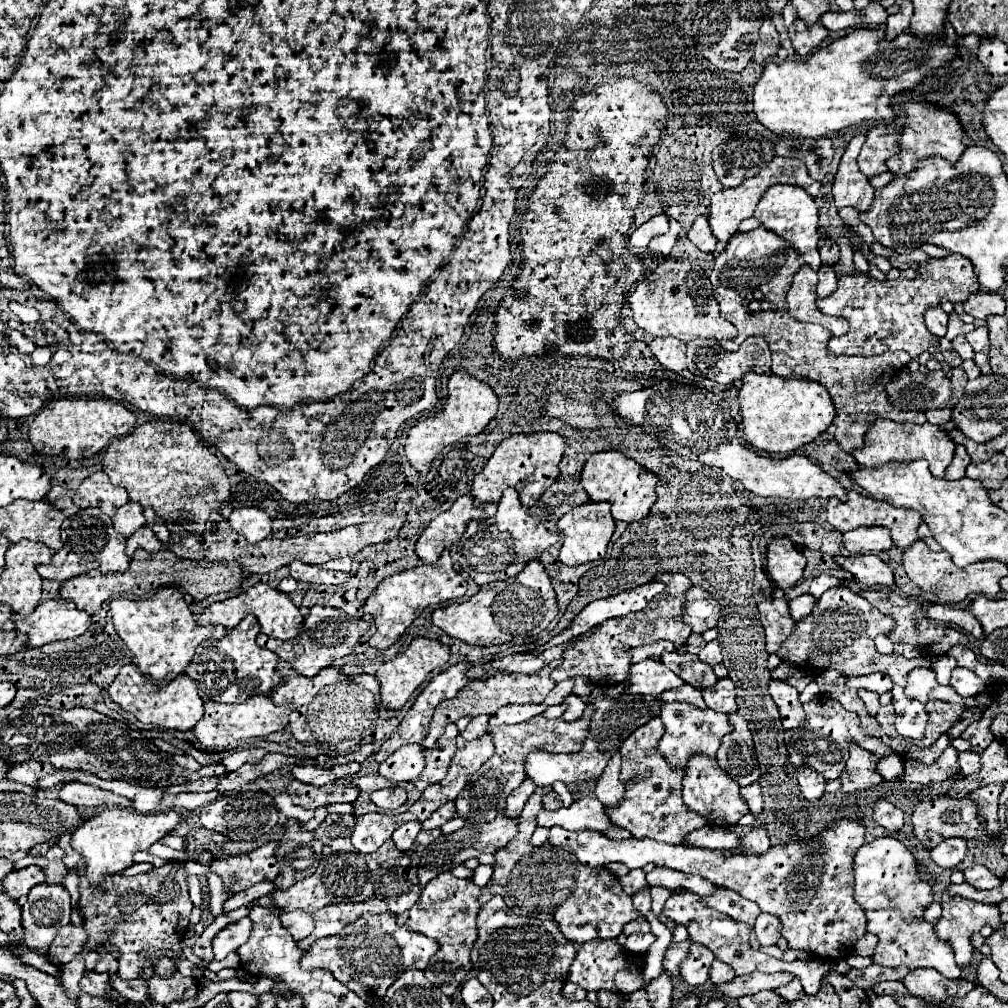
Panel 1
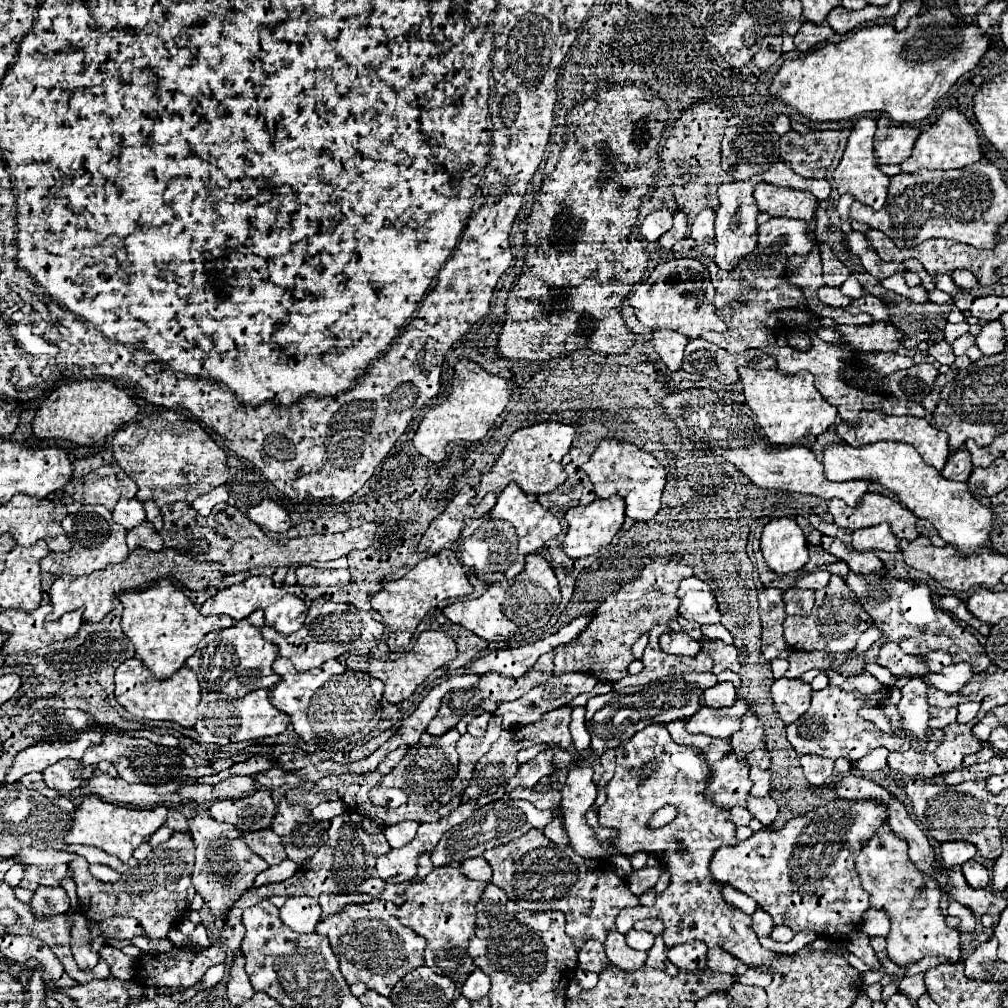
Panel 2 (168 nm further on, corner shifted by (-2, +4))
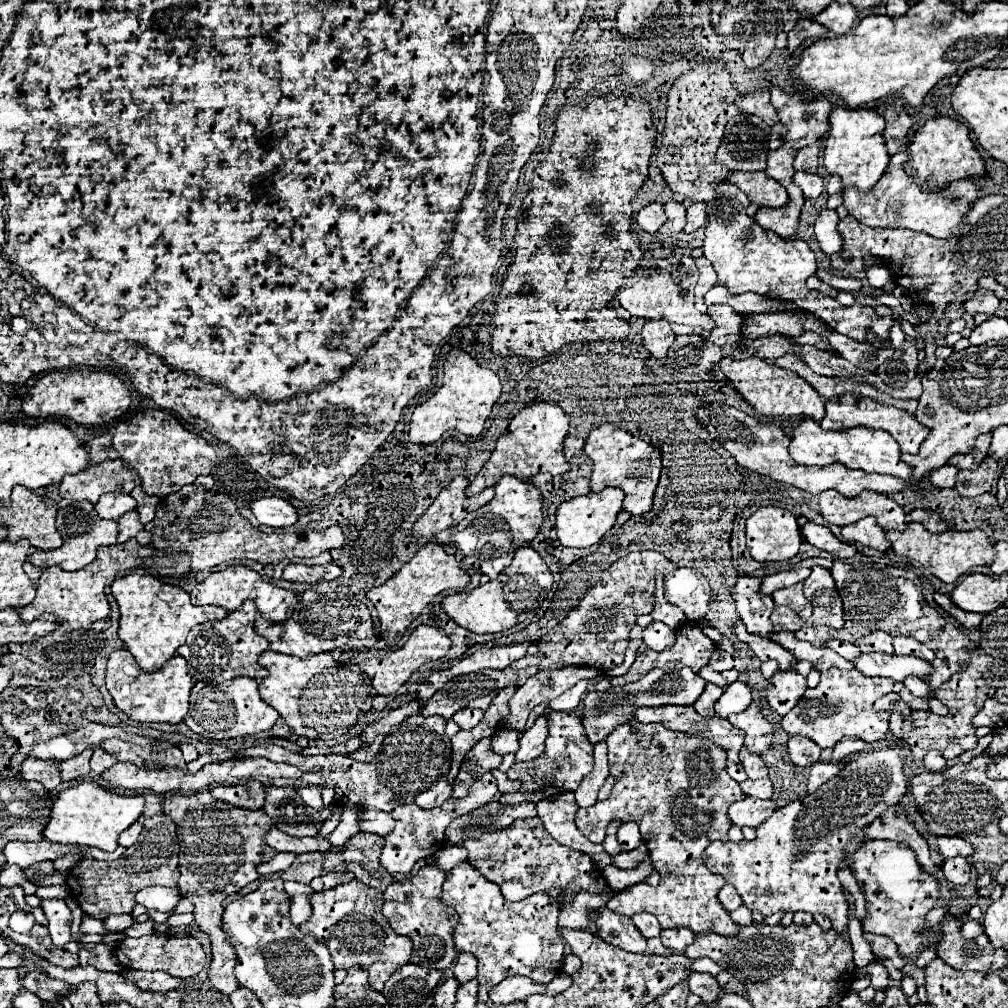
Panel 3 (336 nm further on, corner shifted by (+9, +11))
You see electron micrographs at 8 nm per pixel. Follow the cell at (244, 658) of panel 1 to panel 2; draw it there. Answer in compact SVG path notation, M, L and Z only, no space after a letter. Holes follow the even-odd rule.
M258 609L246 619L236 621L232 627L208 633L200 643L196 653L186 661L186 665L198 675L202 693L224 693L234 699L248 695L256 689L270 689L280 681L280 675L272 671L272 663L278 657L278 649L264 641L260 631L264 627L264 613Z

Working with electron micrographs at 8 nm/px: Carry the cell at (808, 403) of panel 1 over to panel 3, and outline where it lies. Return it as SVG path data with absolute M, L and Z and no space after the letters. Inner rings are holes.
M721 358L719 368L733 382L735 390L763 416L805 416L817 422L825 416L825 404L819 392L815 392L815 388L809 386L795 372L783 370L775 364L767 364L761 358L747 358L747 360Z

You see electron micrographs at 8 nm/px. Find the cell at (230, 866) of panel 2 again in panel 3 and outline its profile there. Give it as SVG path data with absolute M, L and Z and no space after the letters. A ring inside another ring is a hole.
M209 790L195 792L191 796L173 794L163 800L163 812L177 824L179 832L179 892L195 904L195 924L203 930L211 940L211 968L209 980L211 984L225 996L239 988L239 982L233 974L237 958L227 940L227 934L221 930L223 906L221 902L247 886L251 880L257 880L257 866L269 862L275 856L275 850L265 844L265 834L275 828L275 820L271 820L263 810L245 810L235 808L233 804L215 800Z

